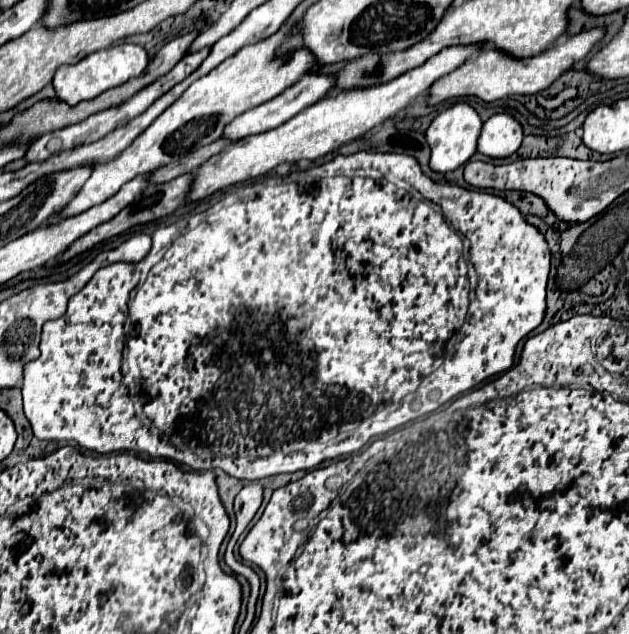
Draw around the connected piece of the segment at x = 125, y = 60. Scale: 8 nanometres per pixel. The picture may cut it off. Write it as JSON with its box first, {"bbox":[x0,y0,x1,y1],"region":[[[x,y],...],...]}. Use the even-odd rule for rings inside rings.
{"bbox":[51,44,149,106],"region":[[[117,44],[117,46],[109,46],[109,48],[103,48],[99,52],[89,54],[87,58],[83,58],[77,64],[59,66],[51,84],[55,88],[59,102],[75,106],[83,100],[97,98],[99,94],[103,94],[109,88],[125,84],[133,76],[139,76],[145,70],[147,62],[149,62],[149,56],[141,46],[137,46],[137,44]]]}

